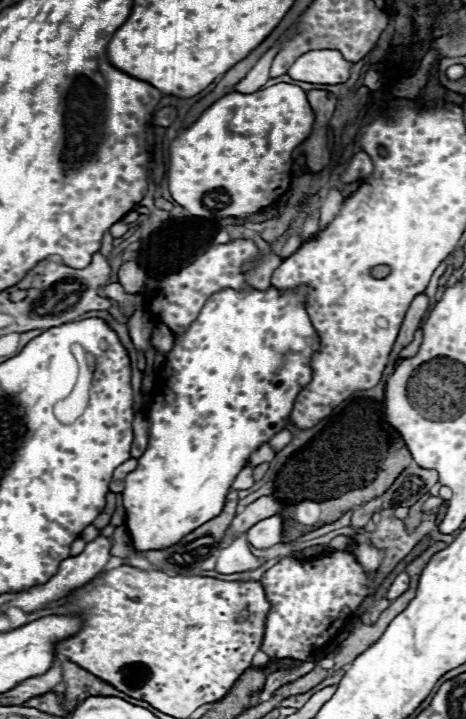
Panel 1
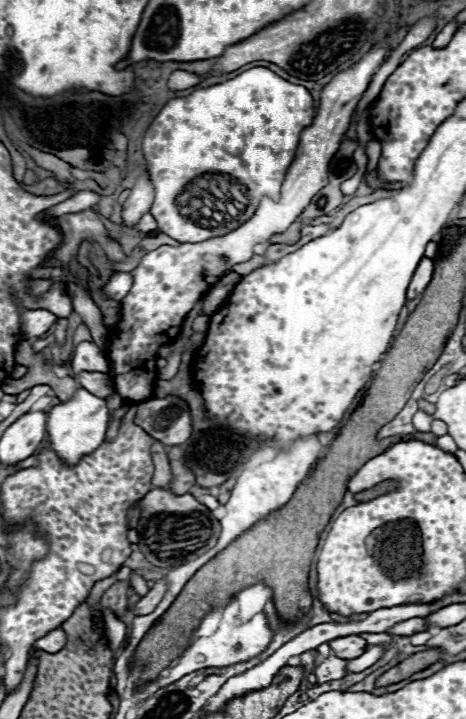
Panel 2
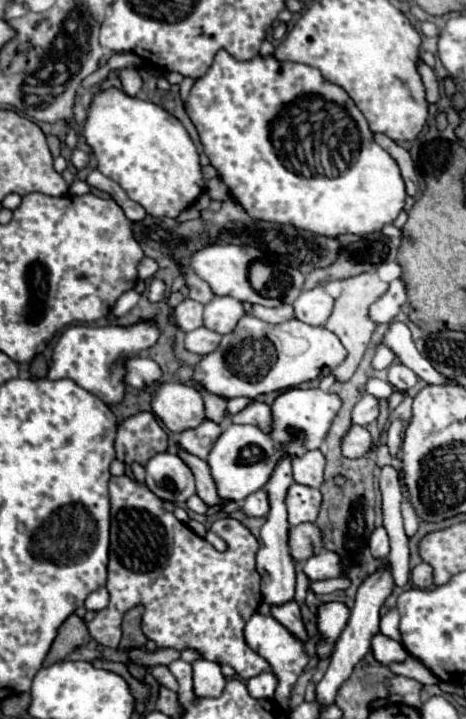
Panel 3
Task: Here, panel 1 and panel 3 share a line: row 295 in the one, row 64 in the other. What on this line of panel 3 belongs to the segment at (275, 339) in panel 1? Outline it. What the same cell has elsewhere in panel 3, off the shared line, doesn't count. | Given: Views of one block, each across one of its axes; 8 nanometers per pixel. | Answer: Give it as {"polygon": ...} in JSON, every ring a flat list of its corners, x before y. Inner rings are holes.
{"polygon":[[220,50,216,54,216,60,210,66,208,74,204,78,196,80,196,84,192,86,190,98,186,102,186,112,188,112,190,120,194,122,198,134,200,134,200,140,204,144,206,156,210,158,210,164,218,170,220,178,228,184,232,196,244,206,244,210,252,218,268,220,268,222,276,222,276,224,292,224,296,228,302,228,302,230,314,232,314,234,340,236,340,234,370,234,370,232,378,232,378,230,382,230,382,226,394,222,396,216,404,208,406,188,404,188,404,180,400,178,400,168,396,166,394,158,386,150,380,150,380,146,376,146,376,142,372,138,372,132,370,132,370,128,366,124,366,118,356,108,352,98,340,86,326,82,322,78,320,70,316,70,316,68,312,68,308,64,278,62,274,56,270,56,270,58,256,56,254,60,238,62,228,52]]}

